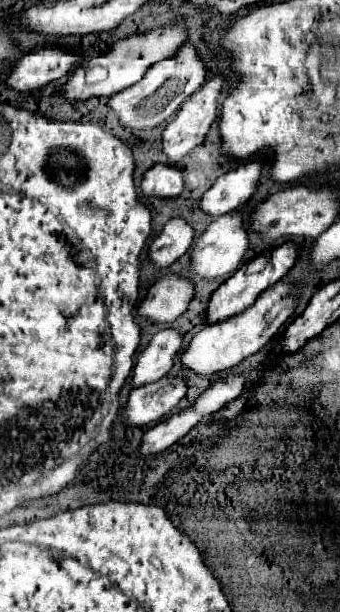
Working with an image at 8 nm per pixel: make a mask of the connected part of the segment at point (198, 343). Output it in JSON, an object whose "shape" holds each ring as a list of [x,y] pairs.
{"shape":[[[279,282],[275,284],[273,288],[265,290],[257,302],[243,310],[241,314],[221,322],[221,324],[213,324],[213,326],[207,326],[203,328],[201,332],[197,332],[193,336],[193,340],[189,342],[187,350],[181,354],[181,366],[195,372],[195,374],[201,374],[201,376],[209,376],[209,374],[215,374],[215,372],[223,372],[223,370],[229,370],[233,366],[237,366],[239,362],[243,362],[243,358],[259,352],[279,330],[281,326],[287,322],[287,318],[291,318],[291,314],[287,316],[285,308],[281,312],[277,312],[275,316],[269,316],[271,308],[283,300],[283,296],[287,296],[293,288]]]}

